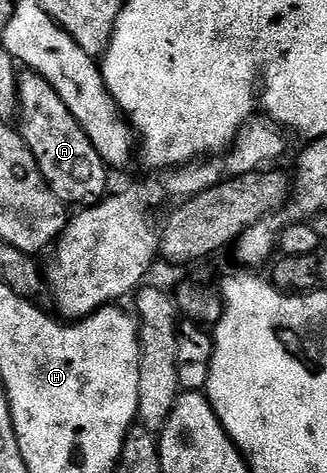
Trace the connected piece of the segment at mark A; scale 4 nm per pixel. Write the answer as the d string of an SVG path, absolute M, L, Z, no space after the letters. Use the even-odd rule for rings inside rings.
M19 72L16 125L48 187L52 187L63 203L70 207L89 207L107 196L111 170L103 163L96 147L92 147L92 139L84 135L84 127L76 123L72 111L64 105L64 99L56 95L52 83L48 83L48 79L39 73Z

